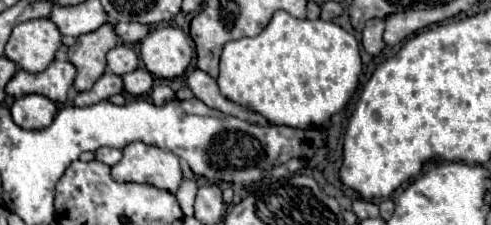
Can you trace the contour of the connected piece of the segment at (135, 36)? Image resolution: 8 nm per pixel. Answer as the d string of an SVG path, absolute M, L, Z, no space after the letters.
M117 24L115 26L115 32L121 36L121 40L125 44L133 44L133 42L139 42L143 40L143 36L147 36L151 28L143 26L143 24Z

